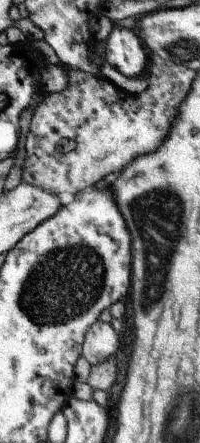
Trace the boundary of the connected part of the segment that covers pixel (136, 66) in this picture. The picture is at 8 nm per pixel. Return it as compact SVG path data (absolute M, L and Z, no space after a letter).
M112 23L111 32L104 40L104 45L106 63L124 77L143 77L150 71L148 59L134 31Z

